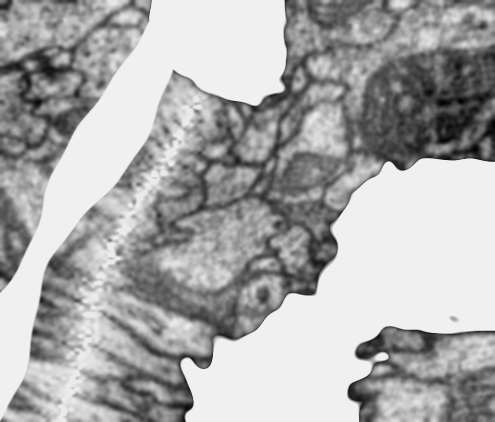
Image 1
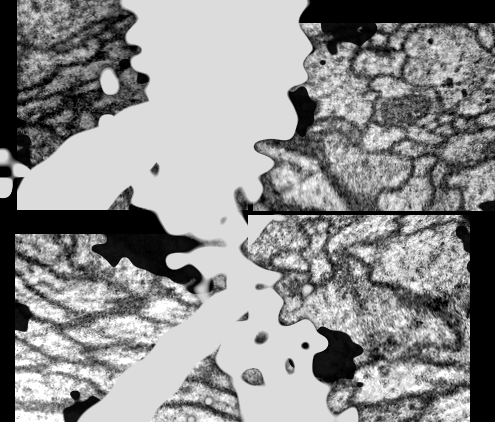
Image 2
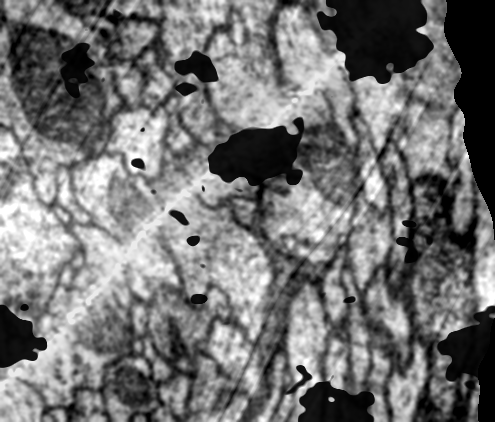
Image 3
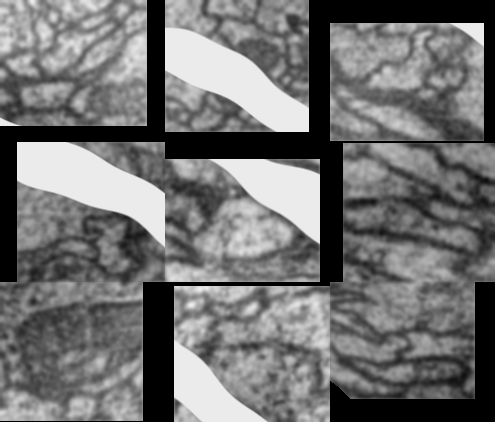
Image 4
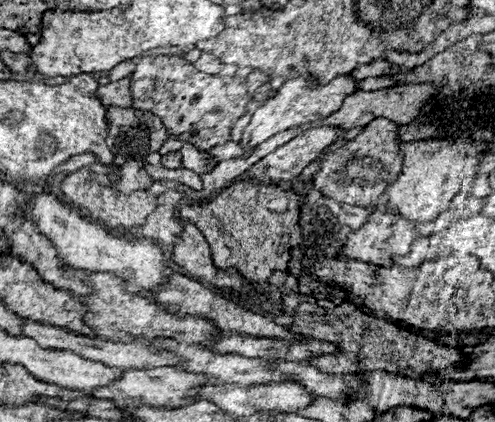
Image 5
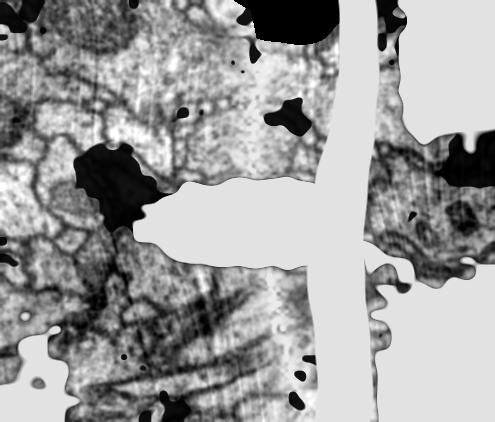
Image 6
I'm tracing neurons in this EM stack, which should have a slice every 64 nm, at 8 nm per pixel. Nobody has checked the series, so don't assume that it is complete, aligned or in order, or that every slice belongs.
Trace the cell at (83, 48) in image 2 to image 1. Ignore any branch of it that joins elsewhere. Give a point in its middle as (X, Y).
(260, 143)

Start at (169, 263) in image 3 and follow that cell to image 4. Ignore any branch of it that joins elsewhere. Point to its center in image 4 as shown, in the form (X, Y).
(48, 96)

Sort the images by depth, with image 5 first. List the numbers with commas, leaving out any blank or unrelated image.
5, 6, 2, 4, 1, 3

